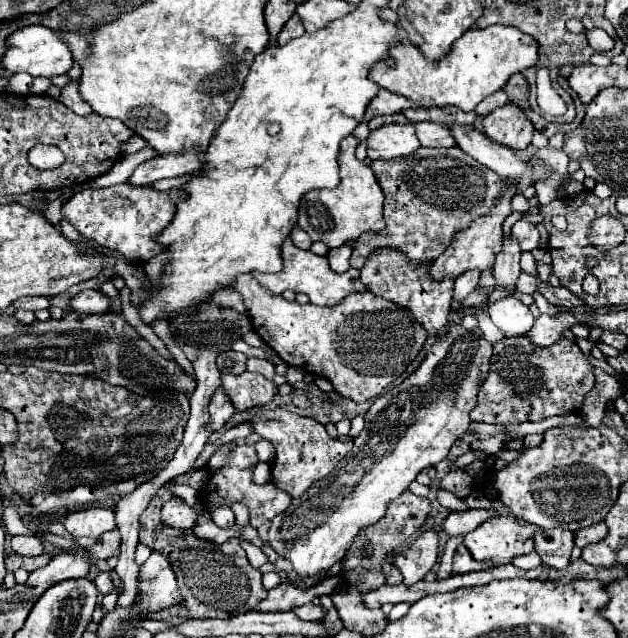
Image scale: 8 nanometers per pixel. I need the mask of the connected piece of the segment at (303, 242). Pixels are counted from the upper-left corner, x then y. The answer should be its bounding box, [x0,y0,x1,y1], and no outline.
[291,226,313,250]

